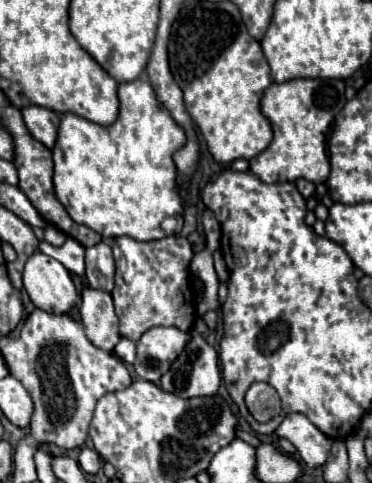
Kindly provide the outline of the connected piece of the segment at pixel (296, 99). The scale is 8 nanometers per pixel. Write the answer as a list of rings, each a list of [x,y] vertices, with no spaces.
[[[298,78],[284,84],[270,84],[264,90],[260,100],[262,114],[270,120],[274,138],[270,146],[250,160],[250,172],[266,184],[276,182],[294,182],[306,178],[310,182],[324,182],[330,172],[328,152],[326,152],[326,134],[342,110],[344,82],[342,80],[320,80],[320,78]]]

